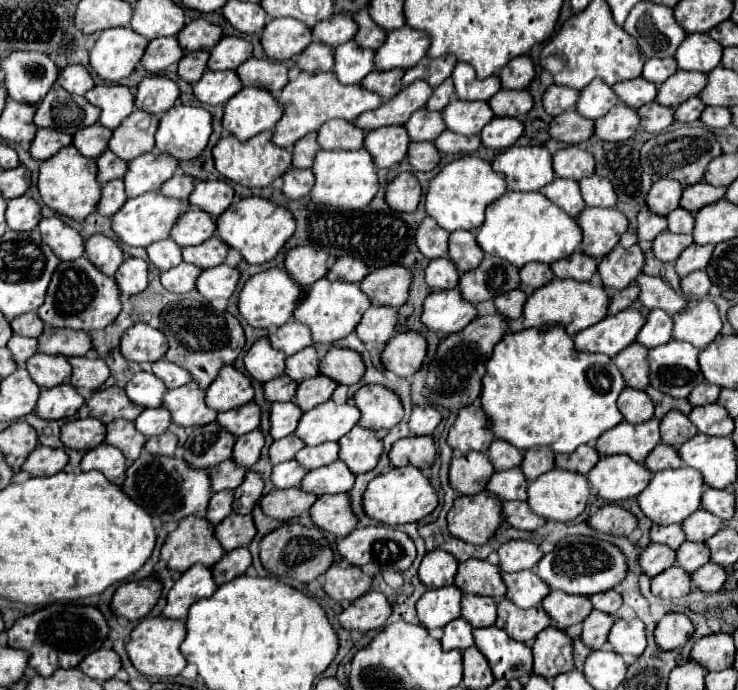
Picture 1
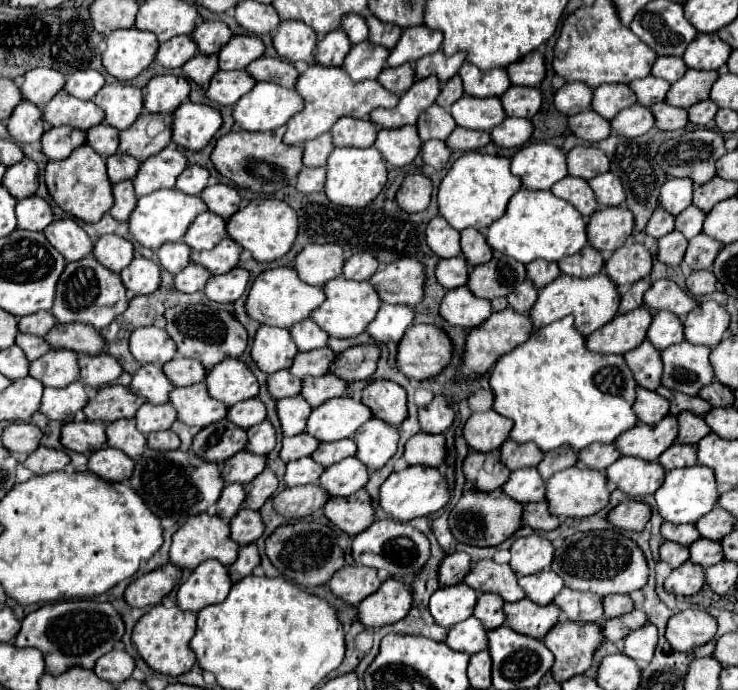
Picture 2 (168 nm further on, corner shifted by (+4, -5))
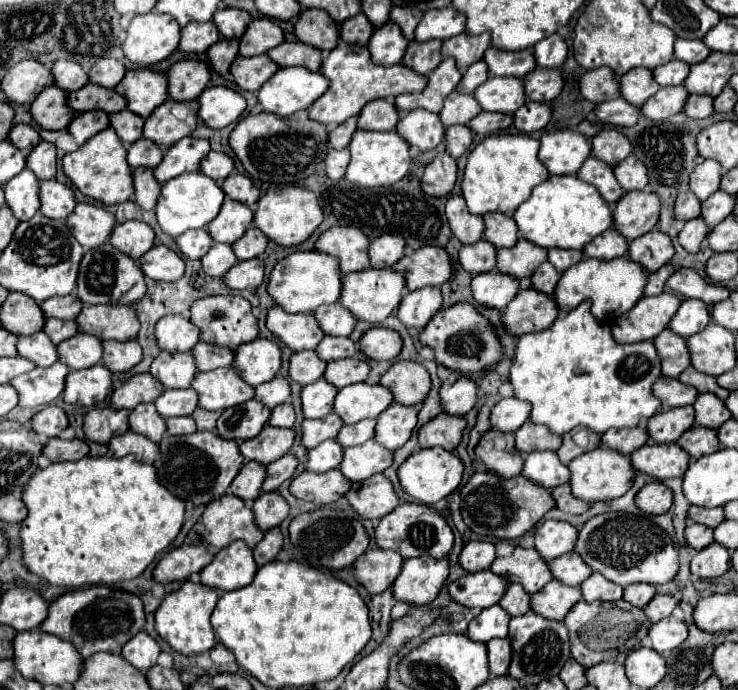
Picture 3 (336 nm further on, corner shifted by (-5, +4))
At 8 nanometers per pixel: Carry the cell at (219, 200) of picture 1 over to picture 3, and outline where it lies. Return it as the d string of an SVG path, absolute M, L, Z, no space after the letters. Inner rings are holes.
M231 174L223 184L221 188L225 190L225 194L233 200L239 200L251 208L257 206L257 200L261 196L259 188L251 182L251 178L247 176L241 176L241 174Z

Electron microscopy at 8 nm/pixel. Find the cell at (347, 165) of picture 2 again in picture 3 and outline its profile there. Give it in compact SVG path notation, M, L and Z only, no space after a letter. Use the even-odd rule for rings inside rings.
M357 130L349 144L351 148L351 162L347 168L345 178L353 184L377 188L377 186L391 186L399 182L411 168L413 158L409 154L409 144L397 130L391 132L375 132L375 130Z

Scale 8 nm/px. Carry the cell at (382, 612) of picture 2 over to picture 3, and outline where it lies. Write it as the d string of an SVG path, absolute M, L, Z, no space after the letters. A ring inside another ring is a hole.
M409 558L401 574L393 582L393 592L399 602L425 606L431 604L449 576L447 558Z

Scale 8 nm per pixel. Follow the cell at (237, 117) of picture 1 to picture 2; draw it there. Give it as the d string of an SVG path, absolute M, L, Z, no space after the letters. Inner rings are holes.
M256 83L250 93L246 93L234 105L234 123L244 131L274 131L302 109L302 97L294 89L284 89L274 83Z

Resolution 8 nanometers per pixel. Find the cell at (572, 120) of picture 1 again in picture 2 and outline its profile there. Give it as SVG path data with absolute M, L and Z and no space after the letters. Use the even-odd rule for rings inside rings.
M586 111L586 113L568 117L568 129L572 131L574 137L588 141L588 143L602 141L610 135L610 123L602 119L600 115L596 115L594 111Z

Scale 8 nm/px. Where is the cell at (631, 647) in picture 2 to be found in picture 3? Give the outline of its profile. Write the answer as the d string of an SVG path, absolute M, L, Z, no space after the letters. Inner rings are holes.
M677 608L671 618L663 618L649 628L651 648L659 654L667 654L679 648L687 638L687 624L683 620L683 610Z

